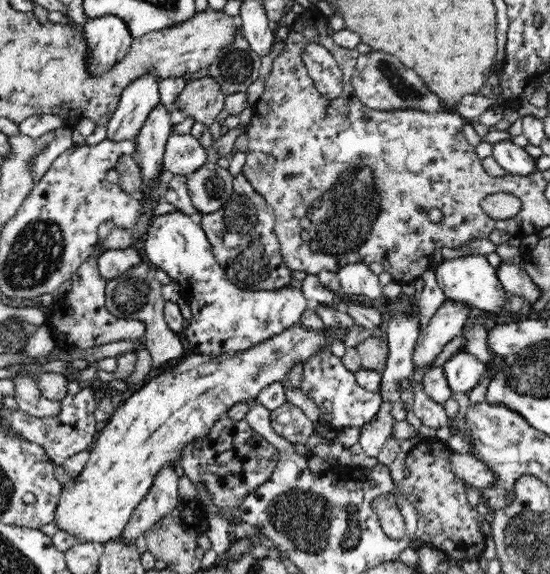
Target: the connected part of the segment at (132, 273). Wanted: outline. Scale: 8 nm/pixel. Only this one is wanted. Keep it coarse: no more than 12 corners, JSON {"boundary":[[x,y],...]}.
{"boundary":[[156,267],[108,279],[106,310],[146,325],[142,342],[153,366],[179,360],[179,334],[164,318]]}

